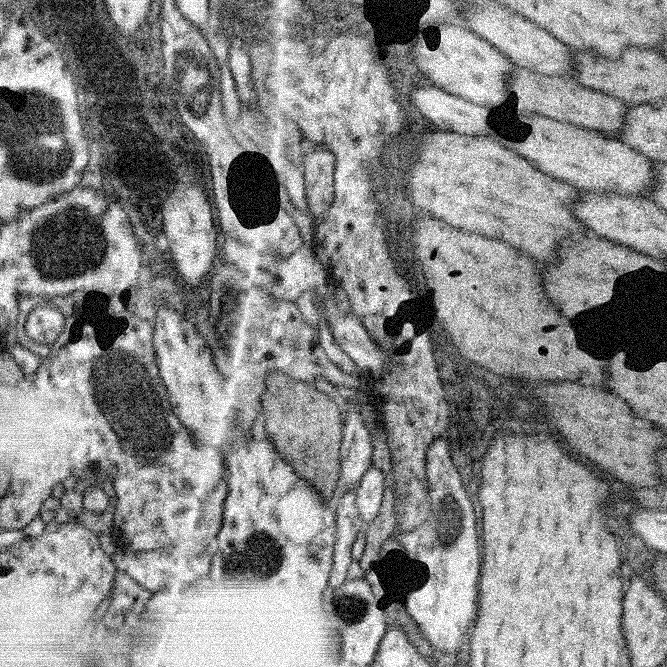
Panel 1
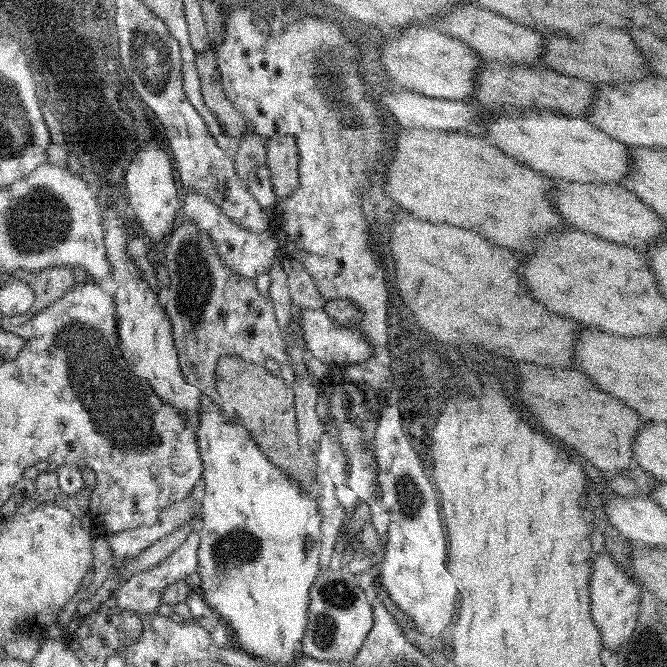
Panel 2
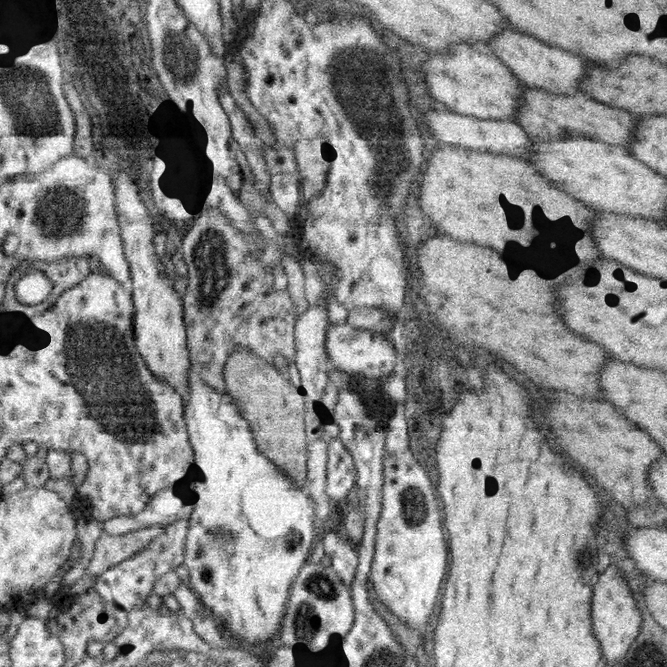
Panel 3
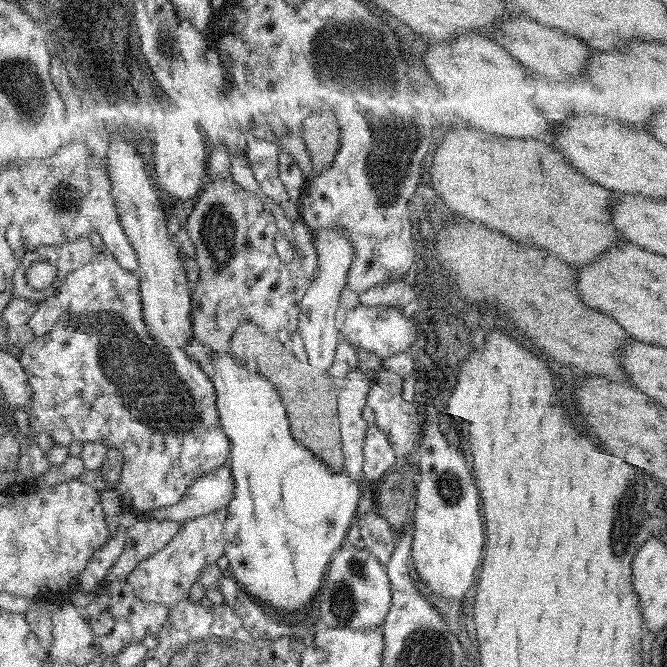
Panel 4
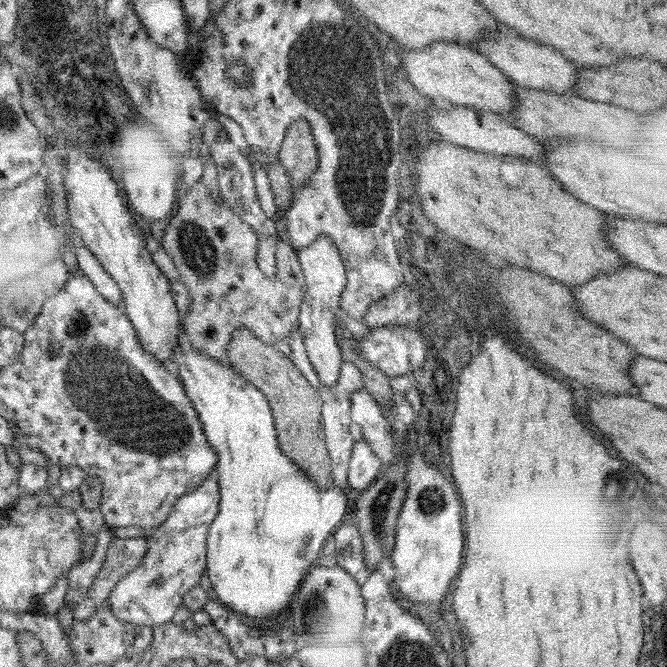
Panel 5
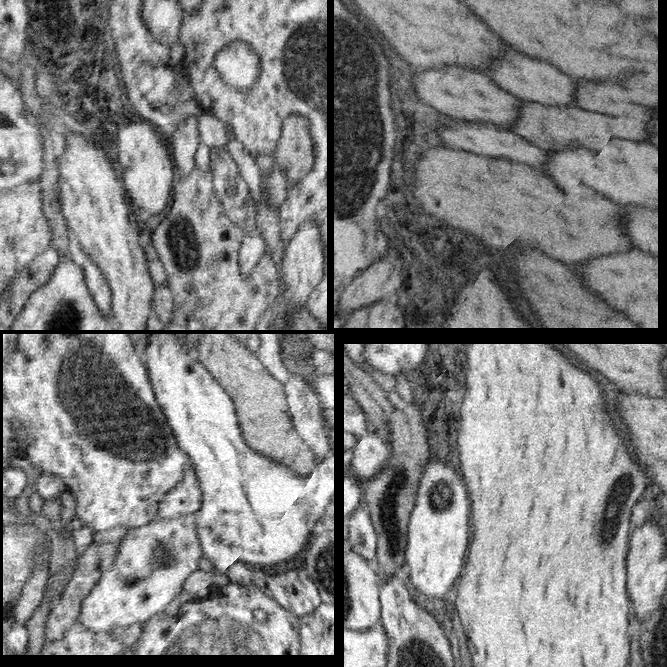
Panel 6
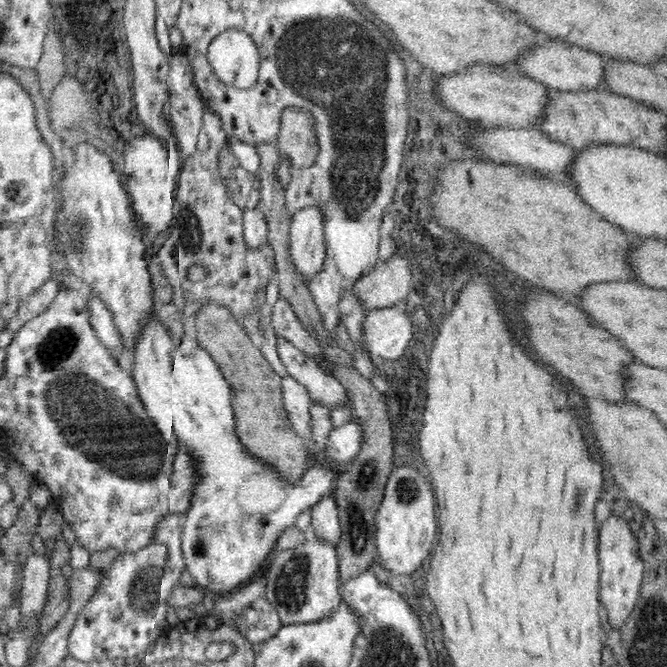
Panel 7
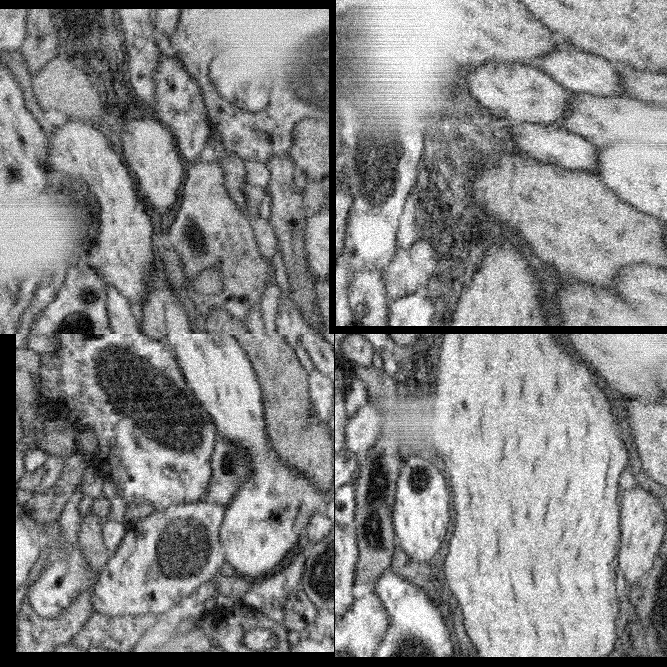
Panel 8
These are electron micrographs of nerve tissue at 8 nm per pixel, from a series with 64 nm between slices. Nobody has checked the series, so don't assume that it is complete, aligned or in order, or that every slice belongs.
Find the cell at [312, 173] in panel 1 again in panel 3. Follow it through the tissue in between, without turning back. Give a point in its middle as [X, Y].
[313, 156]

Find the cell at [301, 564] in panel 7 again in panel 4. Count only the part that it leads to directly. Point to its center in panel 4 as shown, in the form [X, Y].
[357, 592]

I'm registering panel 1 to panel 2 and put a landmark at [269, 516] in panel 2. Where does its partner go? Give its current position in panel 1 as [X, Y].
[288, 523]

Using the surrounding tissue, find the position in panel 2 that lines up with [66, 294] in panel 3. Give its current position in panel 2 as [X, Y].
[50, 302]

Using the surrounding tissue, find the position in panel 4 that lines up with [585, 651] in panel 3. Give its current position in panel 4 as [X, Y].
[624, 630]

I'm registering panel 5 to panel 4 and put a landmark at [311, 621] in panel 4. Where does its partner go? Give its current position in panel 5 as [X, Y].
[287, 643]

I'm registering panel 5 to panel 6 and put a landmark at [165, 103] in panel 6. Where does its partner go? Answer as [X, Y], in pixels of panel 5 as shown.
[167, 103]

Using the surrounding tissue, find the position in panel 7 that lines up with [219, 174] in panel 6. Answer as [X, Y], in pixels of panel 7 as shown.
[219, 162]

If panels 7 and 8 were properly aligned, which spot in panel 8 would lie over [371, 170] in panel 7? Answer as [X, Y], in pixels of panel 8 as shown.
[391, 160]

